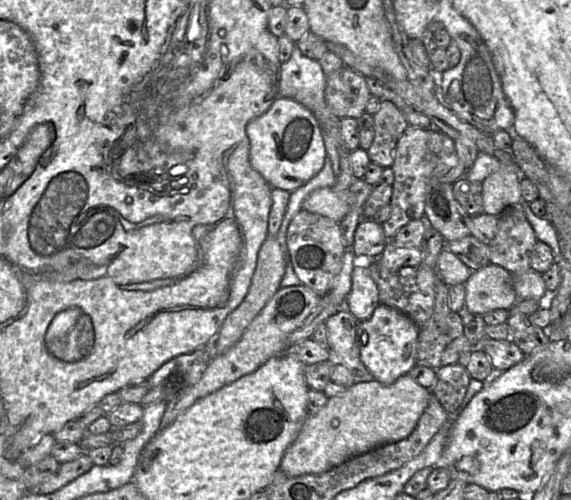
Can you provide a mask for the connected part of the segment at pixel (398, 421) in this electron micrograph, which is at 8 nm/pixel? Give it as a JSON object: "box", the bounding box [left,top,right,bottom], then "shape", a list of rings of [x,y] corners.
{"box":[279,374,430,477],"shape":[[[407,374],[400,376],[390,385],[376,381],[355,383],[344,393],[328,398],[327,403],[319,411],[308,414],[295,440],[284,452],[279,468],[290,477],[319,474],[354,456],[397,441],[407,436],[414,429],[427,407],[430,395],[429,389],[418,384]]]}

